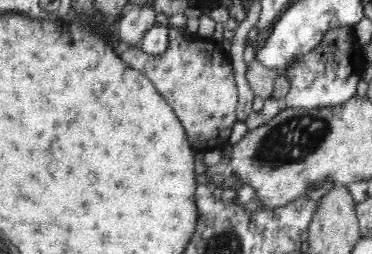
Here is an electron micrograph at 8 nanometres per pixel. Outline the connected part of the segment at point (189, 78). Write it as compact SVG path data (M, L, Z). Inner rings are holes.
M172 27L168 32L168 48L163 53L152 55L144 52L140 46L128 45L119 57L129 67L144 73L156 85L158 92L174 109L196 152L222 150L225 143L229 142L232 128L237 122L238 89L230 57L221 44L220 78L218 78L218 60L216 62L210 60L210 42L194 40L190 38L190 34L186 38L182 31L178 32ZM206 44L208 50L204 50ZM206 70L208 70L208 78L206 78Z

